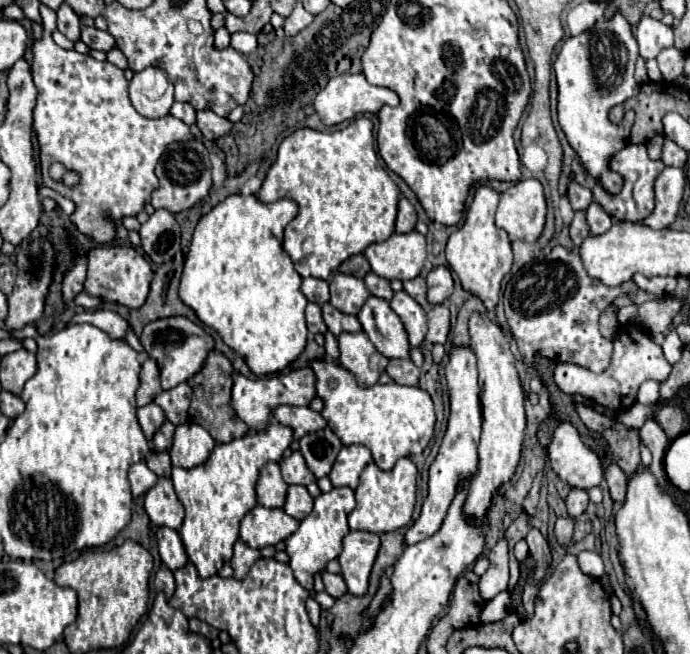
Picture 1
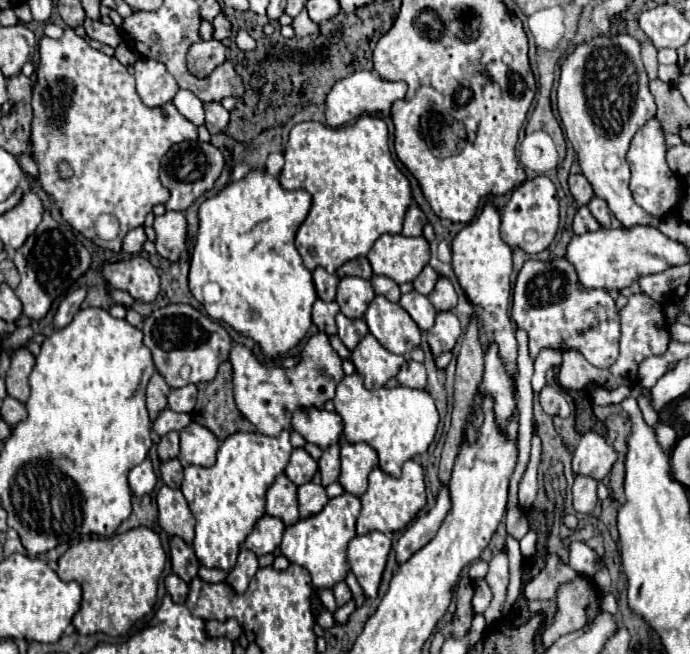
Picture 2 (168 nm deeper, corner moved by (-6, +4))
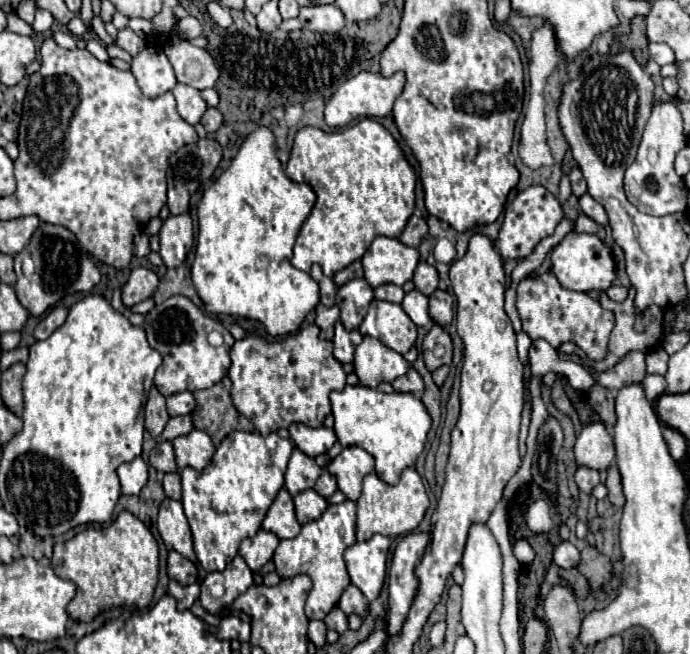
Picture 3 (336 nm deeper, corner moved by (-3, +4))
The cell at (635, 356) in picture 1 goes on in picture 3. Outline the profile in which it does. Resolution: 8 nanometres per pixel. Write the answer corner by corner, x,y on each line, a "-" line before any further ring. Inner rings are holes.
629,288
629,296
627,296
625,302
613,302
613,300
609,300
605,294
601,294
601,300
599,300
601,306
607,308
607,310
613,310
613,314
615,314
615,328
613,328
613,332
611,332
609,350
607,350
605,360
601,360
601,362
589,360
587,354
585,354
577,344
573,344
573,342
561,344
561,346
559,346
559,352
569,354
569,356
575,354
575,356
579,356
579,358
583,360
583,364
585,364
587,368
593,368
593,370
597,370
597,372
607,372
607,370
611,370
623,356
627,356
629,352
643,352
643,354
647,354
647,352
651,352
653,348
657,348
657,346
661,344
661,340
663,340
663,312
645,310
645,312
639,314
633,300
635,300
635,290
633,290
633,288

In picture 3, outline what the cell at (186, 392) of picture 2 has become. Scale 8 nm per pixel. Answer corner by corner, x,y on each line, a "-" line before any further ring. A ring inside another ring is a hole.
189,390
177,392
167,398
167,412
169,416
181,416
181,414
191,414
195,408
195,398

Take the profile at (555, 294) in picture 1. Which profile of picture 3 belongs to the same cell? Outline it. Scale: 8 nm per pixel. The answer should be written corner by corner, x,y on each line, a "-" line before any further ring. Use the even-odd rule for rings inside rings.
545,272
545,274
529,274
525,276
519,284
517,284
517,312
521,316
523,322
523,332
529,334
531,340
547,340
553,348
559,348
559,344
563,342
575,342
591,360
603,360
607,356
607,344
609,344
609,336
611,330
615,326
615,316
613,312
601,308
601,304
597,300
593,300
591,296
587,296
585,292
575,292
575,290
565,290
559,280
555,278
553,272

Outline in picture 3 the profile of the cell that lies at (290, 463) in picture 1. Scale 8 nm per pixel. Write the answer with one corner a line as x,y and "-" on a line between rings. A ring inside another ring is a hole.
295,448
285,472
285,488
289,490
291,496
295,496
301,490
313,488
319,474
321,474
321,468
315,464
315,460
305,452
301,452
299,448

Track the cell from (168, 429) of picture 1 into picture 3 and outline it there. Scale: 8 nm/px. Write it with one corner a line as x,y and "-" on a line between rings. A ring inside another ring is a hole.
159,442
157,448
149,456
149,464
153,468
157,468
159,472
175,472
177,464
175,464
173,444
171,442

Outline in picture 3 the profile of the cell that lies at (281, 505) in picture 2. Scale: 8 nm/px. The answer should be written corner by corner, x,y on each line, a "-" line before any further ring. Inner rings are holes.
281,488
275,502
267,510
267,516
263,520
263,528
275,532
281,540
283,538
295,538
301,530
301,524
295,518
295,506
291,494

